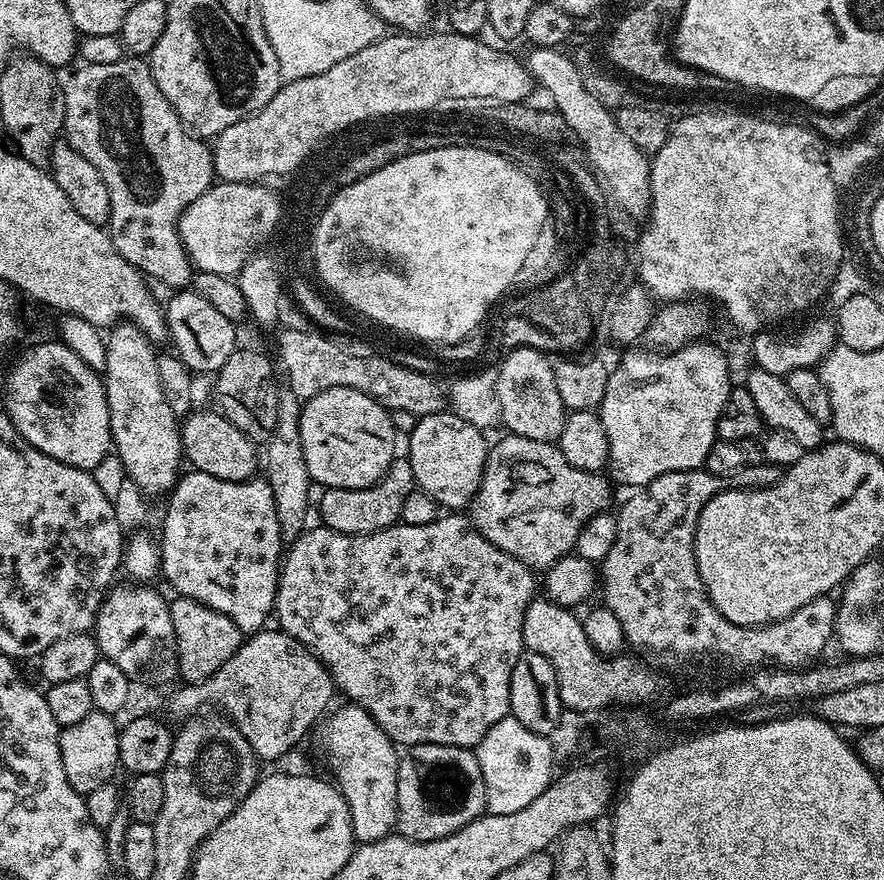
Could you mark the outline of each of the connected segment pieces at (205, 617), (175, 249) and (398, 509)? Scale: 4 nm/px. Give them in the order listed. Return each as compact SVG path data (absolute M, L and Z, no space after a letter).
M176 596L170 604L170 622L174 622L176 635L176 657L180 667L178 676L184 684L202 683L240 649L242 633L238 626L234 626L229 616L210 610L210 606L202 606L202 602Z
M125 58L118 62L110 62L110 66L94 66L93 64L80 66L80 69L64 84L64 131L62 136L71 148L78 150L78 154L82 154L82 158L86 158L92 163L94 170L98 170L98 174L102 174L102 182L106 182L106 190L110 190L110 218L106 228L118 254L122 254L122 258L126 258L126 262L130 262L130 266L134 266L138 271L144 273L149 281L157 280L158 283L165 284L168 290L187 289L192 283L194 269L188 251L184 249L184 243L180 240L180 216L190 206L190 202L194 202L194 198L198 198L207 188L212 187L216 176L216 167L212 161L211 147L201 137L189 131L186 125L180 121L179 114L173 110L170 102L166 102L162 90L158 90L152 77L151 67L140 58Z
M397 455L384 477L376 484L365 488L329 488L321 491L320 516L324 519L321 520L323 527L351 536L365 536L371 532L386 530L400 520L406 497L415 488L414 470L410 470L407 455Z

